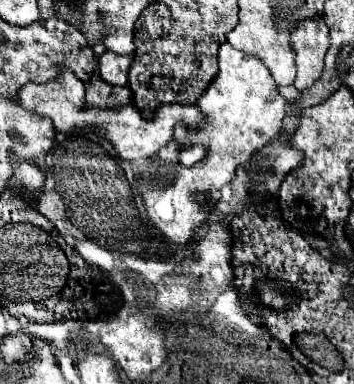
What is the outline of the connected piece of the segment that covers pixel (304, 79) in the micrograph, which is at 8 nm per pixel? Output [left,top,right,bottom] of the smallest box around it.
[291,18,329,90]

